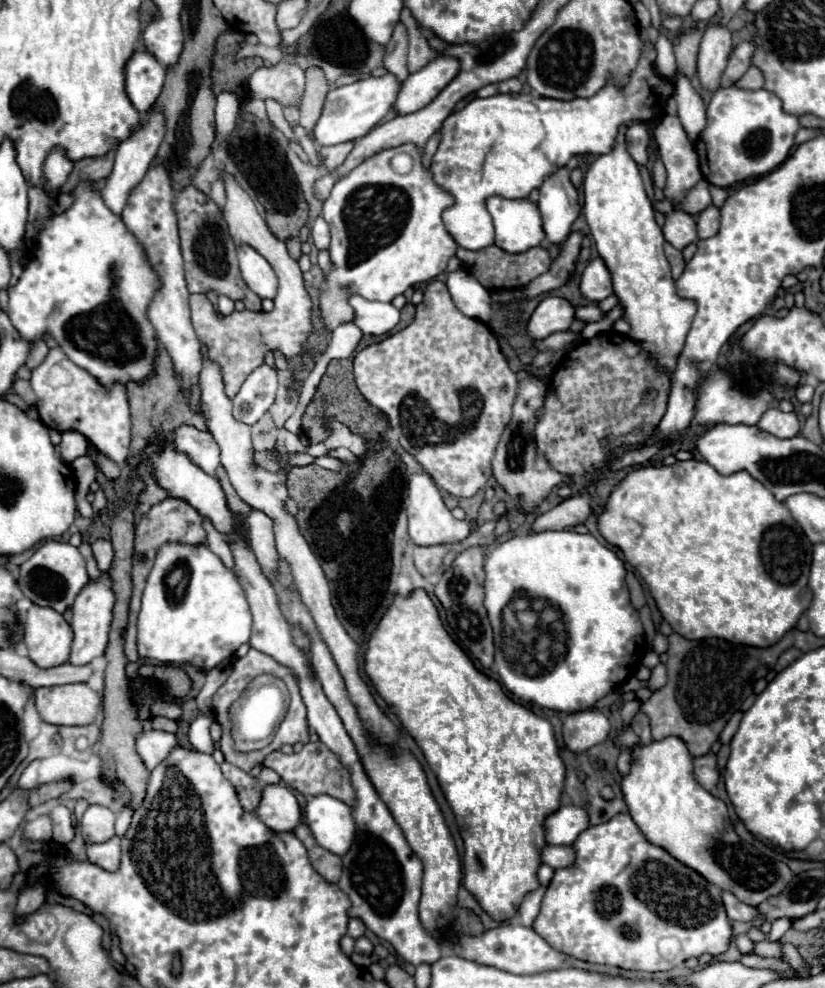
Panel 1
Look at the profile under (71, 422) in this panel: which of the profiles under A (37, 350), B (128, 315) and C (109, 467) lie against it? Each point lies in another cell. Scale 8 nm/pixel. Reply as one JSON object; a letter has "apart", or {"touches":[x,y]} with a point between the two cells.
{"A":{"touches":[43,359]},"B":{"touches":[85,370]},"C":{"touches":[110,457]}}

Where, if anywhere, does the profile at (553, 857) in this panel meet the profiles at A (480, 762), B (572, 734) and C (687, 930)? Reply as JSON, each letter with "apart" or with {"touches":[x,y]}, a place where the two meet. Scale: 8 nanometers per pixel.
{"A":{"touches":[540,853]},"B":"apart","C":{"touches":[571,862]}}

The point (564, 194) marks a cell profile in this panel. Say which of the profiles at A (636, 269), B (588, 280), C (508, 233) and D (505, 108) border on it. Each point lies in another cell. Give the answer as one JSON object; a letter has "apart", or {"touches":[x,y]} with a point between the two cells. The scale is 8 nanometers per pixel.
{"A":{"touches":[581,203]},"B":"apart","C":{"touches":[542,222]},"D":{"touches":[550,174]}}

